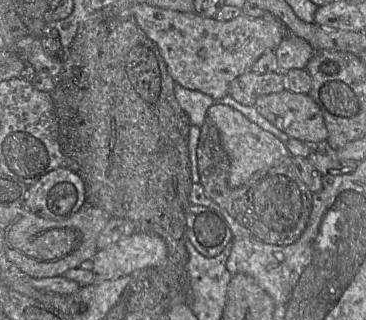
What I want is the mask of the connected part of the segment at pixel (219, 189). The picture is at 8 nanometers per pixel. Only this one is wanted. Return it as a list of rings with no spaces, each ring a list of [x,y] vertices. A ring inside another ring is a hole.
[[[207,117],[201,126],[197,146],[200,184],[206,195],[230,216],[267,244],[287,246],[296,242],[305,231],[312,210],[313,193],[297,173],[290,155],[267,170],[259,171],[241,187],[228,185],[230,159],[223,148],[215,123]]]

